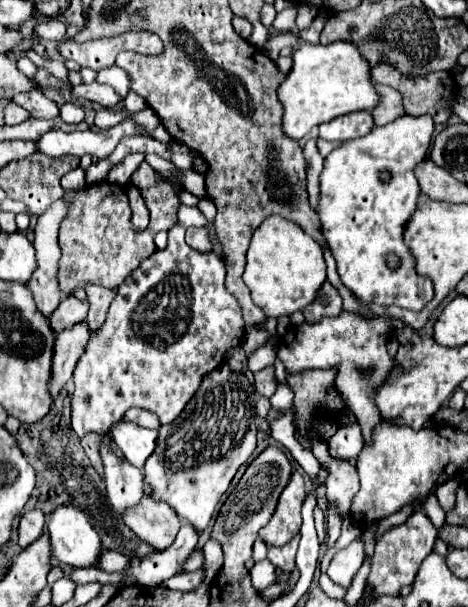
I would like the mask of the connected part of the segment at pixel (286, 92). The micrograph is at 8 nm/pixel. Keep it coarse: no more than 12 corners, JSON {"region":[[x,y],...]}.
{"region":[[307,44],[277,88],[283,134],[377,94],[355,44]]}

